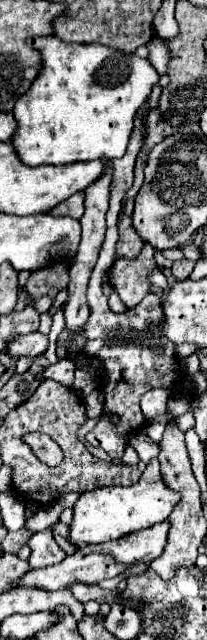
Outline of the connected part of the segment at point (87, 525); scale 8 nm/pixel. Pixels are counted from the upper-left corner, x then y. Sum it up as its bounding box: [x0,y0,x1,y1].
[71,458,181,546]

